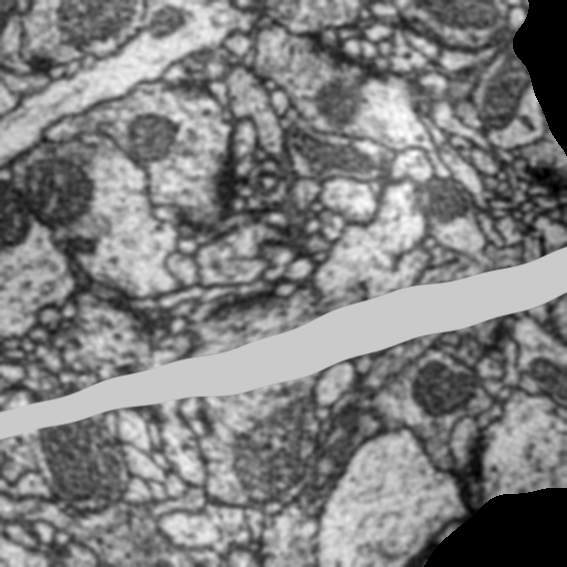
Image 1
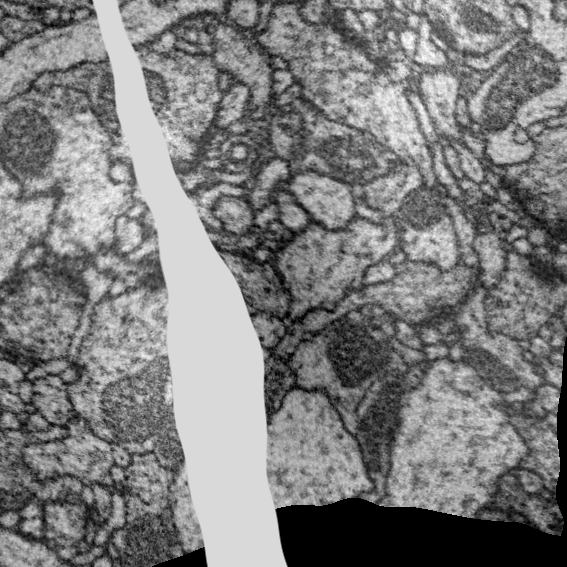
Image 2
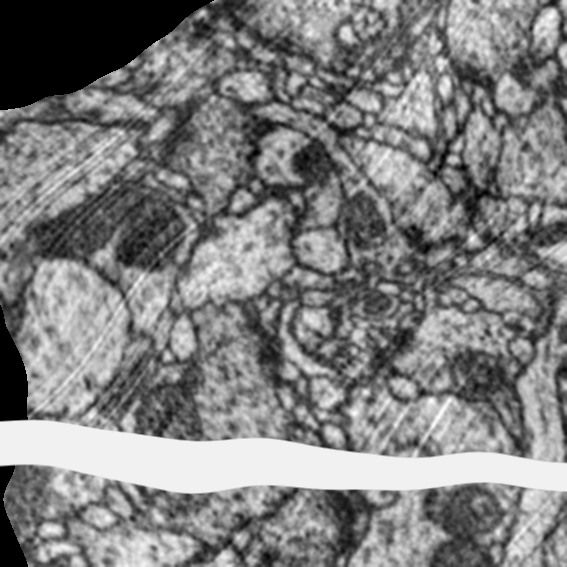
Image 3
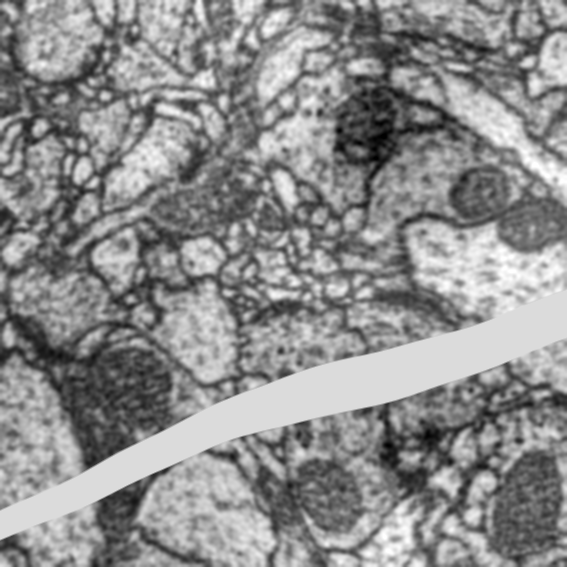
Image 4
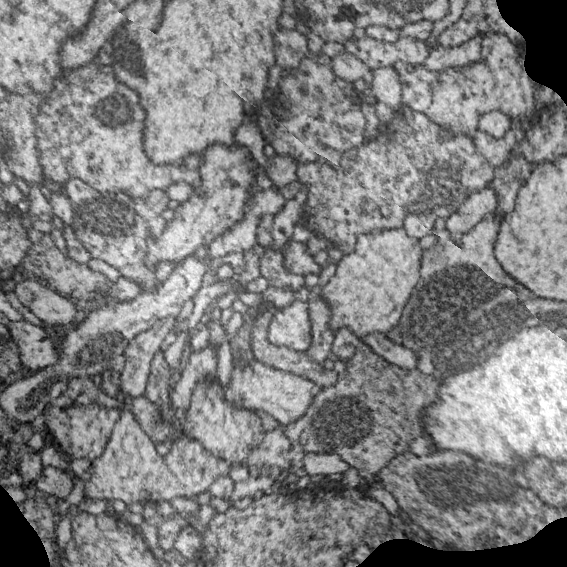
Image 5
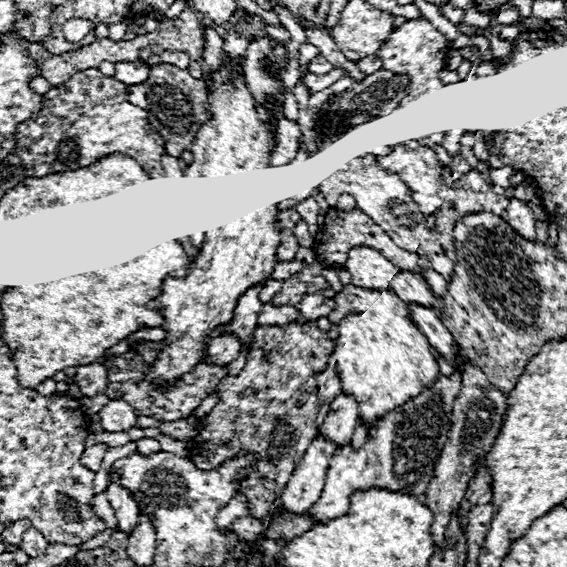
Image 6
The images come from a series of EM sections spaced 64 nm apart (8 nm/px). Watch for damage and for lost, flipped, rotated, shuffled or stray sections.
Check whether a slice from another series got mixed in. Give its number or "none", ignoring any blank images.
none

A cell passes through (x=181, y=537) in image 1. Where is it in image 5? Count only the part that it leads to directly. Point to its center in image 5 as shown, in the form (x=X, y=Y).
(x=502, y=78)

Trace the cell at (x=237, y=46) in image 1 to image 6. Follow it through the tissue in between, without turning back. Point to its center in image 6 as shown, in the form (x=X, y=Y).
(x=218, y=7)

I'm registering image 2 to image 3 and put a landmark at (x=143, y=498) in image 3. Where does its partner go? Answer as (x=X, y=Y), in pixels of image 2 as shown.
(x=124, y=437)

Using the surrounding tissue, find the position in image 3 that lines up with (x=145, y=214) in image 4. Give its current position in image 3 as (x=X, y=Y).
(x=352, y=187)

